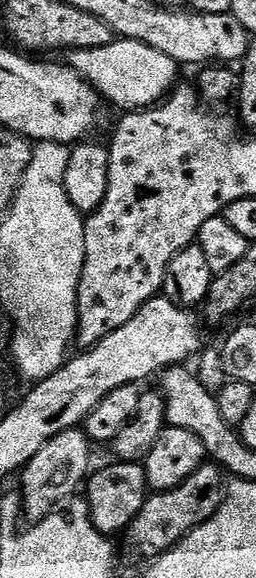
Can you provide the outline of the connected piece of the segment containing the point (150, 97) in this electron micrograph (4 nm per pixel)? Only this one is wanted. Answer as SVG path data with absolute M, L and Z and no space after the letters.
M117 38L103 48L70 50L67 64L82 80L93 85L108 105L110 102L118 106L121 112L147 110L158 105L179 82L179 63L171 60L171 56L163 56L163 52L155 52L155 48L130 38Z

